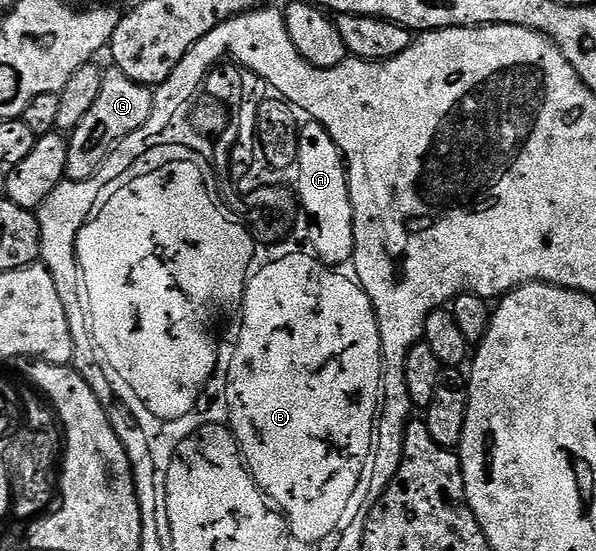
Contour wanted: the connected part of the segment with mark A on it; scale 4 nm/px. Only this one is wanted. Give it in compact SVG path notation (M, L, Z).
M307 124L307 137L300 131L294 133L296 149L294 157L288 163L290 175L300 181L298 199L306 203L304 219L304 237L311 243L304 243L304 250L309 250L316 259L328 261L332 268L342 271L351 264L354 256L354 216L350 202L350 188L346 178L346 163L342 152L328 135L323 125Z

